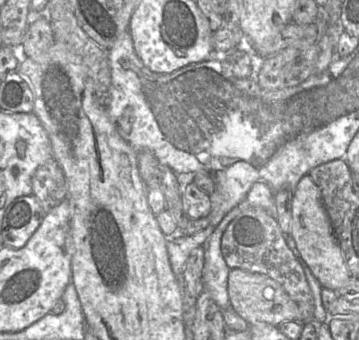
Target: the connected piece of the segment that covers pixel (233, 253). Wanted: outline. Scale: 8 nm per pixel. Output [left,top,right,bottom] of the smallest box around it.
[221,207,314,322]

